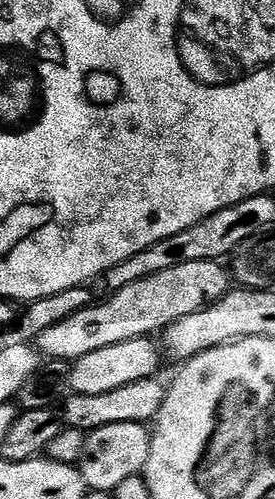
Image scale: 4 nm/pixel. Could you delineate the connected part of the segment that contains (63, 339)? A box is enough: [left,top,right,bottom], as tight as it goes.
[36,260,232,364]

